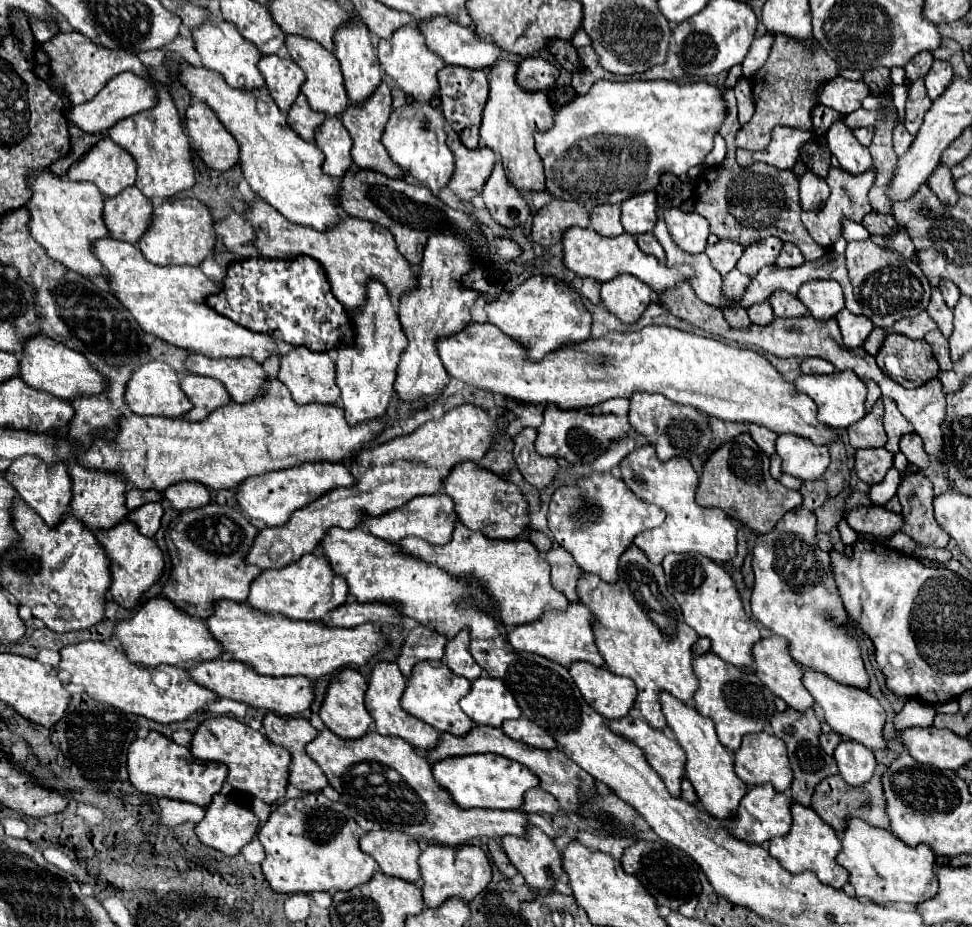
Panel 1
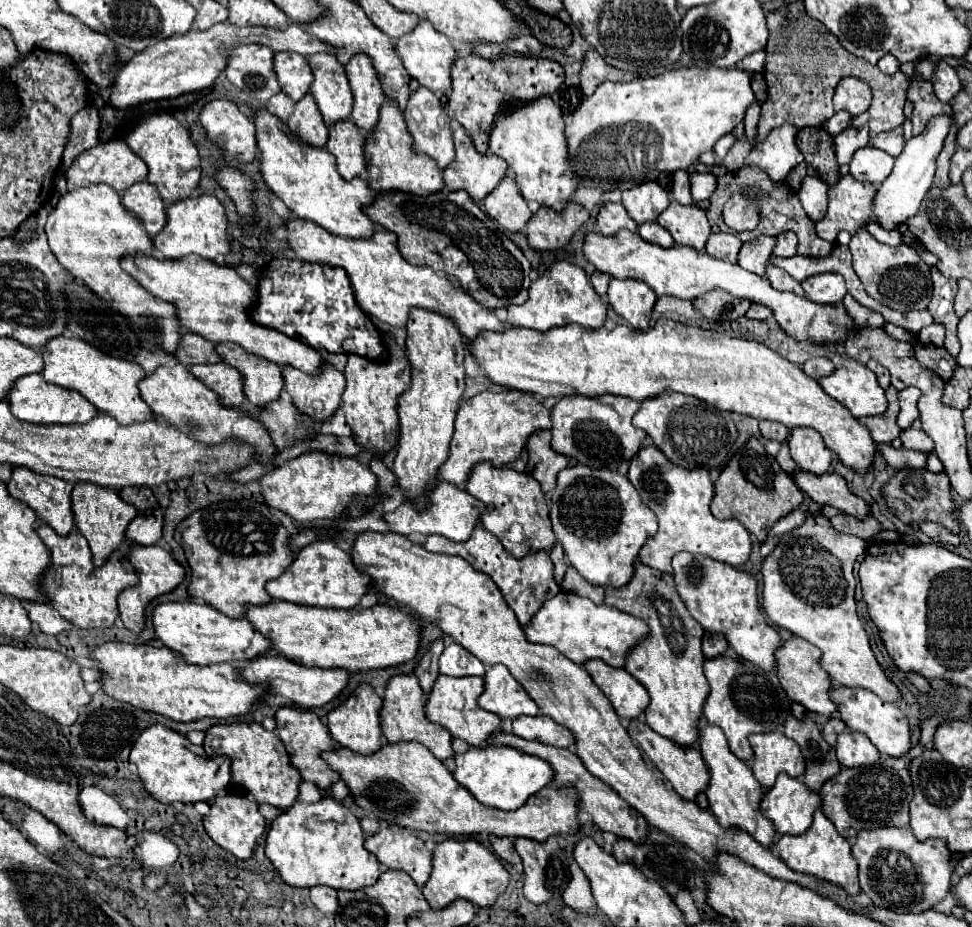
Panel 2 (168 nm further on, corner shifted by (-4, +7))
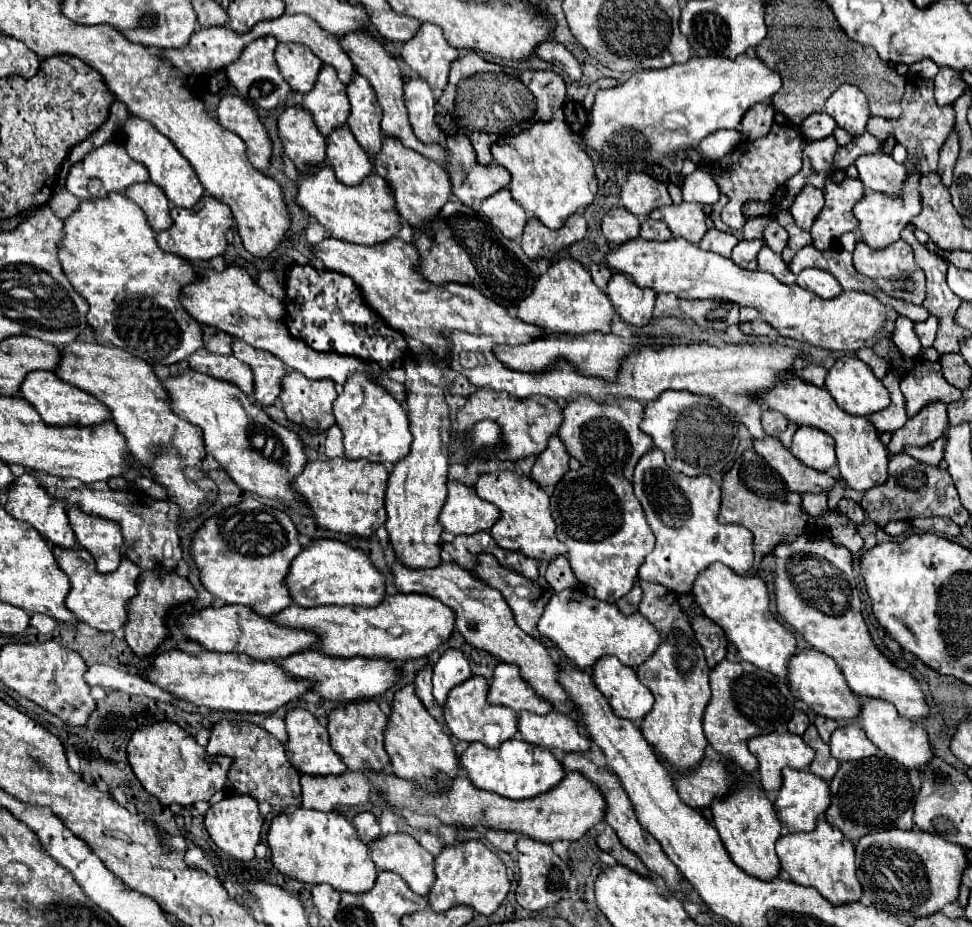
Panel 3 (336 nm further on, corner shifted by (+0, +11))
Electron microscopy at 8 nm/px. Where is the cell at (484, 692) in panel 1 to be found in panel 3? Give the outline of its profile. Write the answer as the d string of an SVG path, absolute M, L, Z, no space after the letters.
M498 663L494 679L488 691L488 703L506 705L514 711L532 711L546 715L552 711L552 703L540 697L520 675L520 667L510 663Z

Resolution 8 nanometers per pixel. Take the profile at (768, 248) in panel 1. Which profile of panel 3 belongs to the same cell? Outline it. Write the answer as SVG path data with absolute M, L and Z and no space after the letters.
M754 239L754 241L740 241L734 251L732 251L732 261L744 269L756 269L756 255L760 251L760 247L764 245L762 239Z

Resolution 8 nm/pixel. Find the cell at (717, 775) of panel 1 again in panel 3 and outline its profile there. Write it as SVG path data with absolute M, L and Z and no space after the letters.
M734 771L736 777L740 777L740 785L732 791L730 797L716 799L712 803L714 813L714 827L720 833L720 839L730 855L730 859L748 875L764 881L772 881L780 873L780 861L776 857L774 845L780 839L782 823L778 821L778 815L766 797L766 791L750 777L742 775L740 771Z

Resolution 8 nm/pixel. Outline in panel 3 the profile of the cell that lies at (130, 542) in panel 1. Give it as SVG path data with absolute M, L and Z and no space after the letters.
M144 571L138 579L138 595L128 603L128 623L124 625L126 643L130 649L142 659L152 655L166 639L168 639L168 627L166 627L166 615L172 607L194 601L198 593L190 585L188 579L178 577L176 573L158 575L156 571Z

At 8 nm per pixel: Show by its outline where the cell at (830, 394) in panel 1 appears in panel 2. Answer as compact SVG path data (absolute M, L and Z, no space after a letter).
M846 359L832 375L818 379L820 387L838 403L842 403L856 419L886 411L888 401L876 375L852 359Z

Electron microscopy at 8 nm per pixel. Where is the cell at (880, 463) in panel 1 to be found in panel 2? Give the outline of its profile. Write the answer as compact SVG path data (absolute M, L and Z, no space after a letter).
M890 443L878 445L878 453L884 457L886 465L892 467L894 471L900 471L900 469L906 469L906 467L922 469L926 465L926 453L908 451L908 449L896 449Z

